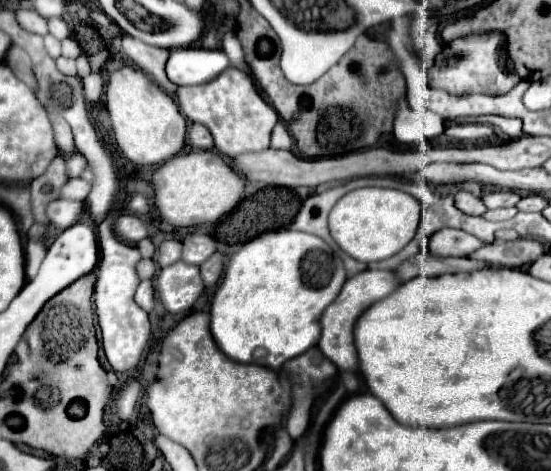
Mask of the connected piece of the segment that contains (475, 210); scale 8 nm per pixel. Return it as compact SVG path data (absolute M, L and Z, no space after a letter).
M459 190L457 196L455 196L455 206L463 212L463 214L469 214L469 216L481 216L487 208L483 206L481 198L473 196L471 192L465 192L465 190Z

